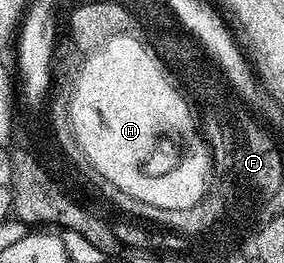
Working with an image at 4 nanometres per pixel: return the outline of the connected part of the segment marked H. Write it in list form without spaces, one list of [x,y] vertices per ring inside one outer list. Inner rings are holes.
[[[130,32],[114,34],[94,52],[88,52],[81,65],[81,73],[77,76],[77,88],[74,89],[74,107],[71,108],[71,118],[77,123],[81,148],[87,149],[89,160],[93,167],[109,179],[110,183],[119,187],[126,195],[140,200],[152,207],[189,208],[205,194],[212,184],[211,161],[213,155],[200,143],[194,143],[187,149],[187,154],[164,173],[151,173],[143,164],[156,148],[155,140],[166,133],[175,133],[178,129],[191,129],[193,120],[188,109],[184,109],[184,100],[180,87],[167,78],[161,62],[155,58],[156,50],[146,49]]]

